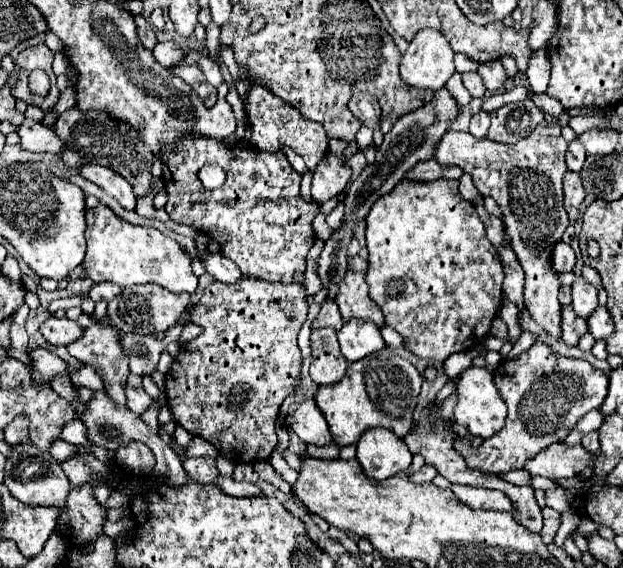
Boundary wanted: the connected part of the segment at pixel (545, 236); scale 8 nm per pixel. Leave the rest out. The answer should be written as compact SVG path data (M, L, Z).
M542 120L528 138L516 144L500 144L488 138L476 140L468 132L448 130L436 148L440 164L462 168L472 176L482 196L492 196L498 202L510 246L524 268L526 308L534 322L554 338L560 338L560 280L550 270L550 258L554 242L560 242L568 228L568 214L562 206L562 178L568 170L564 162L566 148L568 142L560 134L558 120L552 126Z

